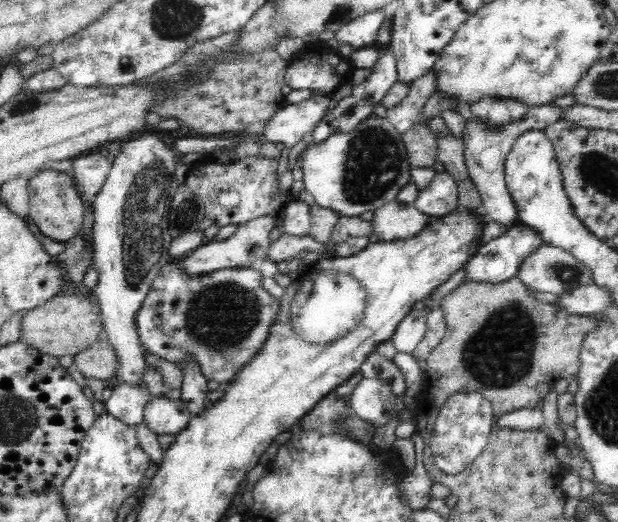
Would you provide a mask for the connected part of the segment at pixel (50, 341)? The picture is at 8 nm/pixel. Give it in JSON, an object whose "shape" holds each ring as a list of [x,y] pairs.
{"shape":[[[68,292],[54,296],[48,302],[25,311],[21,329],[22,334],[19,338],[21,342],[58,358],[79,354],[98,338],[103,337],[98,306],[85,295]]]}

